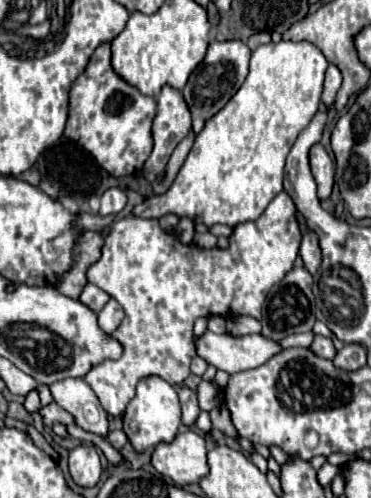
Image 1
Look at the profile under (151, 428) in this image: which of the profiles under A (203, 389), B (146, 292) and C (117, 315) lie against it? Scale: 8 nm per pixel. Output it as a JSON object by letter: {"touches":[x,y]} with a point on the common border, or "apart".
{"A":"apart","B":{"touches":[139,380]},"C":"apart"}

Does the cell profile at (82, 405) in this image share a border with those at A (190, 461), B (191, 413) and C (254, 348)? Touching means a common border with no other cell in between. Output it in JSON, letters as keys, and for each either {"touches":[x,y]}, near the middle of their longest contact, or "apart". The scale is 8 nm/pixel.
{"A":"apart","B":"apart","C":"apart"}

